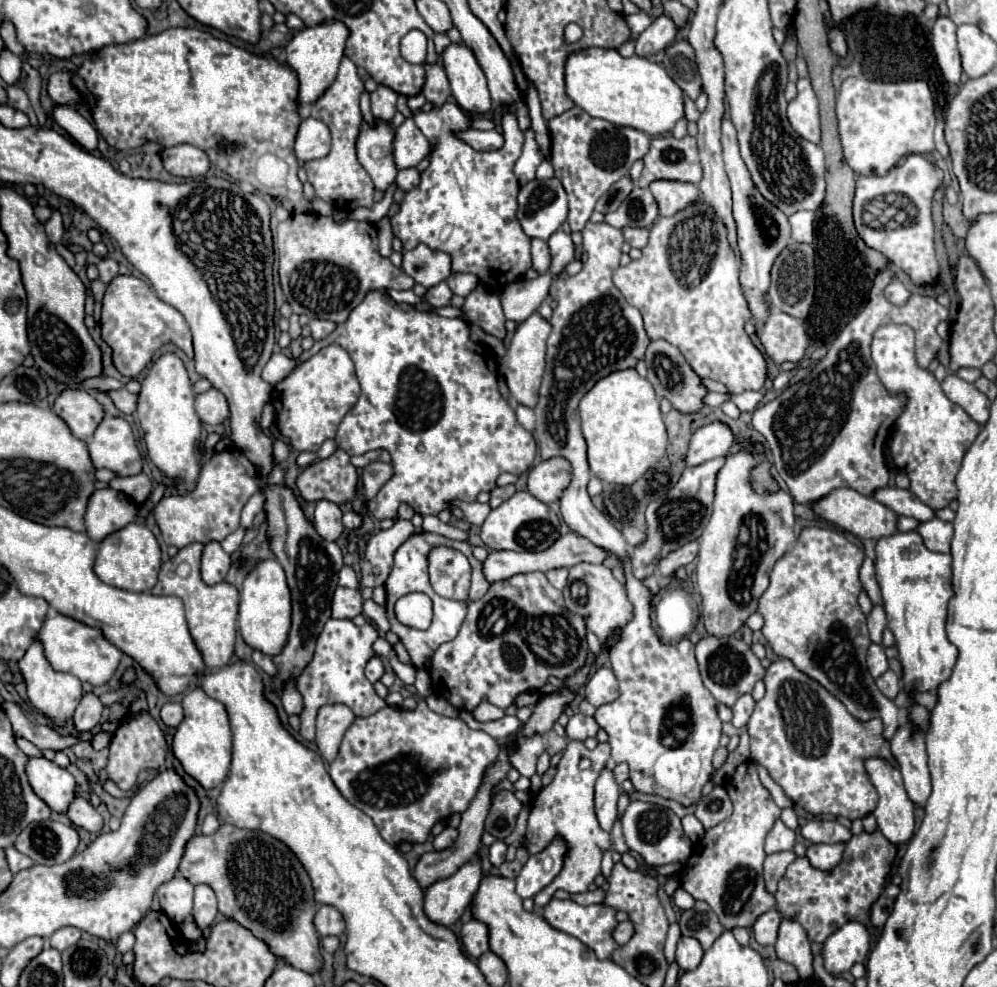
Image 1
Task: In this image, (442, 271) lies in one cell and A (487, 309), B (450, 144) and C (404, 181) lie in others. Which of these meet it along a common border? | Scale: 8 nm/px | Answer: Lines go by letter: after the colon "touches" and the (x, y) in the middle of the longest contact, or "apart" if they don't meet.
A: apart
B: touches (433, 249)
C: apart

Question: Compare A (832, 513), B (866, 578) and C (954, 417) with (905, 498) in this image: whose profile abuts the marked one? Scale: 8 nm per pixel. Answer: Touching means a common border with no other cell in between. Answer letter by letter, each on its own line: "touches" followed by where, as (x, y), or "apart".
A: touches (884, 505)
B: apart
C: touches (921, 500)

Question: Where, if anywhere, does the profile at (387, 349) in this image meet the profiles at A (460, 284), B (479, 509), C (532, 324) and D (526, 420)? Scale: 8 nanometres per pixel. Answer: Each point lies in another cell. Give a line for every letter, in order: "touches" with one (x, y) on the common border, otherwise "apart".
A: apart
B: touches (461, 500)
C: touches (496, 367)
D: touches (519, 423)

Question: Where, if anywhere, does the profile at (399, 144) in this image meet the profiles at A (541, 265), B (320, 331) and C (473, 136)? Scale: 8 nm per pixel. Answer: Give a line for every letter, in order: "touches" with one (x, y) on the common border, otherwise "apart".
A: apart
B: apart
C: apart

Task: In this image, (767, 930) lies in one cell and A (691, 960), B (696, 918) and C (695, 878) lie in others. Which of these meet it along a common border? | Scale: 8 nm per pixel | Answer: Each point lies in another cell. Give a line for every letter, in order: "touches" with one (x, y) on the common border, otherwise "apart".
A: apart
B: apart
C: touches (761, 915)

